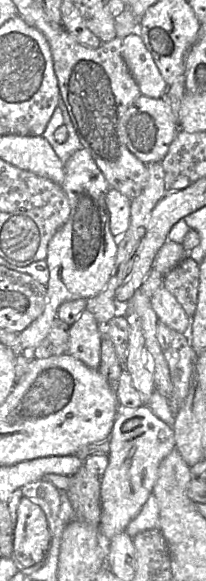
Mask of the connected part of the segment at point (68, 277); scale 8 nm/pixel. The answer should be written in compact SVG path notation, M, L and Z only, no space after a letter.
M88 150L75 151L64 163L62 189L66 194L70 213L64 225L54 234L47 248L45 261L49 270L46 302L41 315L19 333L23 348L35 349L48 335L59 306L80 298L94 298L107 284L117 254L117 239L109 227L110 215L106 195L110 188L106 178Z

